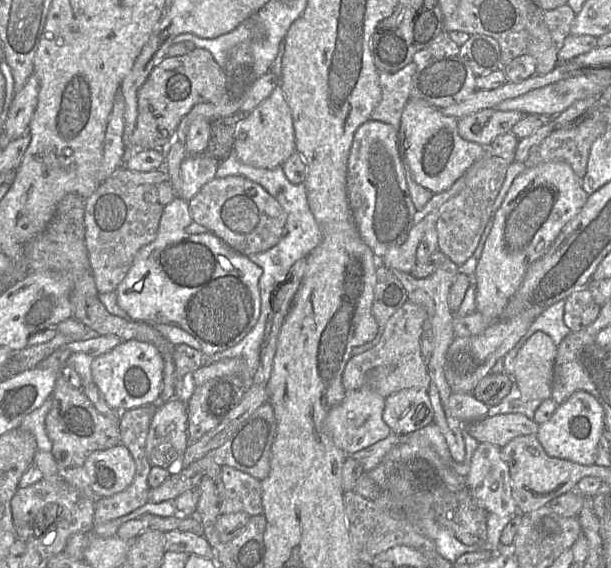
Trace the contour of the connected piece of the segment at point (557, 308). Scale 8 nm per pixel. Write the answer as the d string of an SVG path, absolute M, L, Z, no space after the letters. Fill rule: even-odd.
M562 299L549 306L538 317L533 319L523 337L504 357L502 357L505 366L505 374L512 378L514 359L521 347L535 332L541 331L548 334L556 346L558 346L564 337L571 332L564 322L564 307L565 299Z

